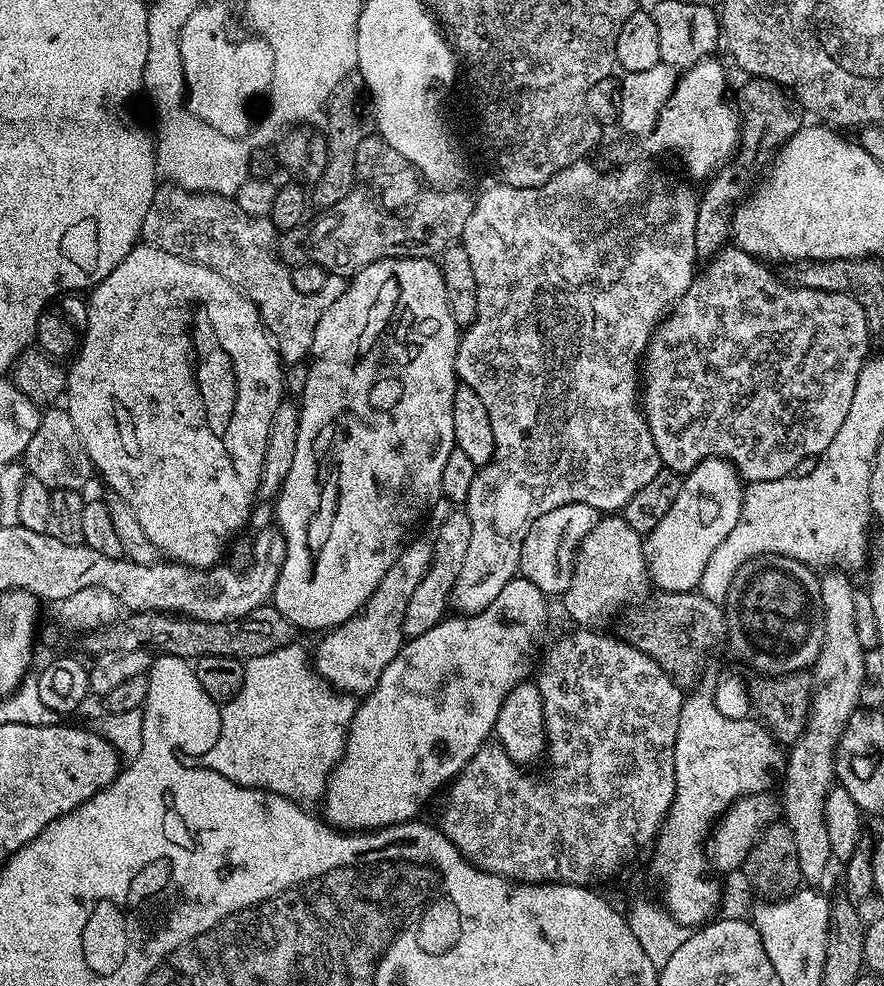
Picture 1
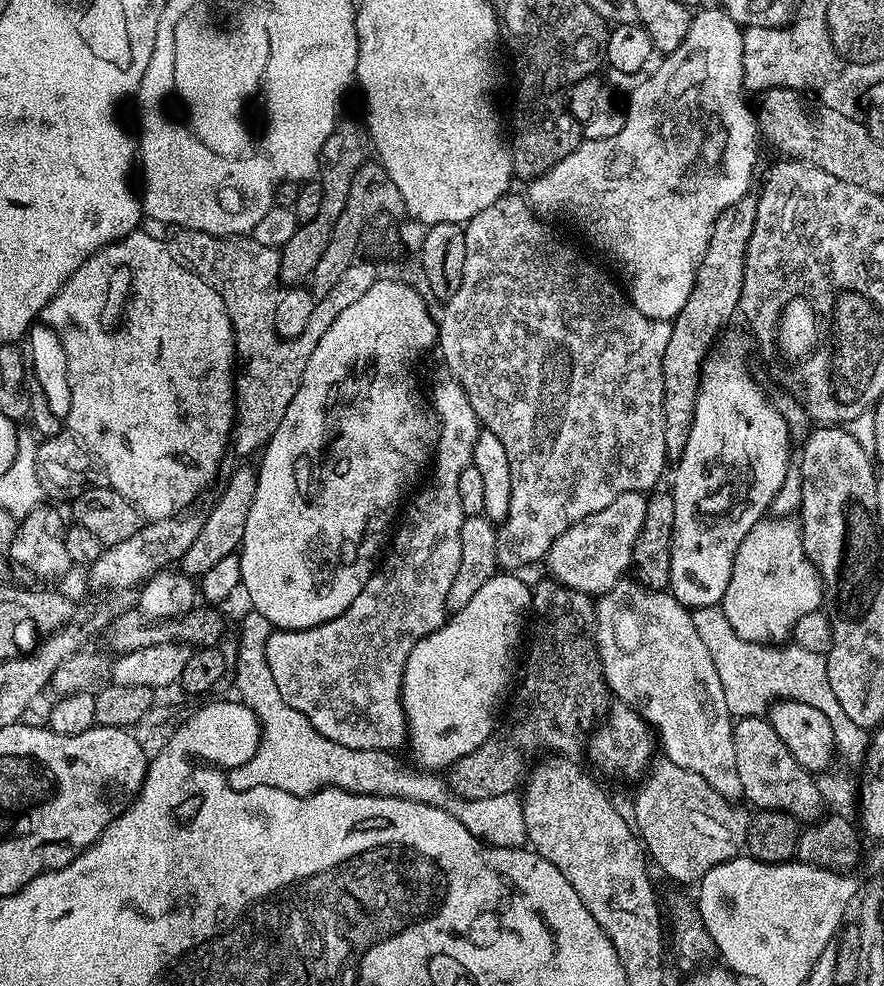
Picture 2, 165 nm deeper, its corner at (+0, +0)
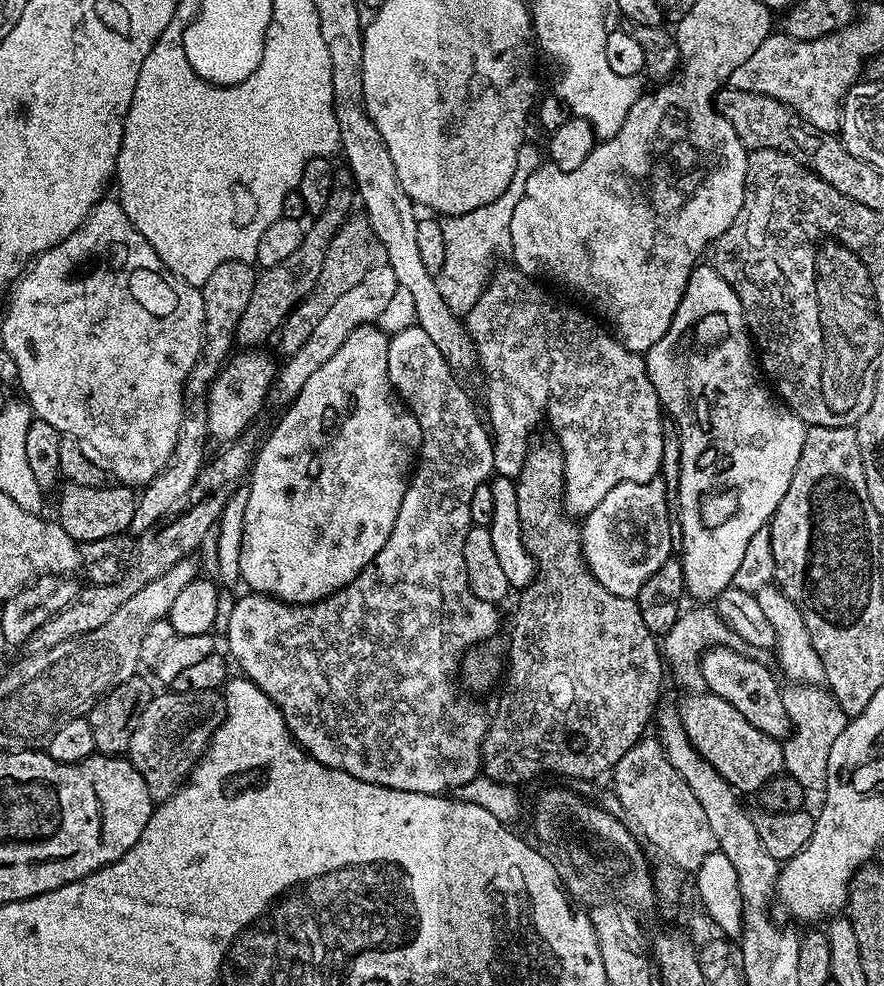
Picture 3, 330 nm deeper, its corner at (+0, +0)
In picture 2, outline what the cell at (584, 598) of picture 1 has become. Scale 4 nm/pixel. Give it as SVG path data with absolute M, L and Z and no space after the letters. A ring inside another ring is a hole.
M632 578L620 580L595 601L595 606L596 649L609 693L619 703L633 708L652 727L663 759L674 762L674 766L682 766L682 770L690 770L706 778L706 782L714 786L722 798L733 802L743 801L742 778L738 778L738 758L734 754L732 737L734 717L726 708L722 682L711 661L710 651L695 629L692 612L679 604L671 591L655 592Z

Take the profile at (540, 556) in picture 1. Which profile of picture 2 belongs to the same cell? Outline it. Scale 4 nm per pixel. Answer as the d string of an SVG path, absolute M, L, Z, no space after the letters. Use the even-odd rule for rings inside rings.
M627 492L610 502L606 510L598 510L567 528L552 543L546 557L551 579L593 598L608 593L633 567L634 542L638 542L642 522L646 522L647 502L645 493Z

